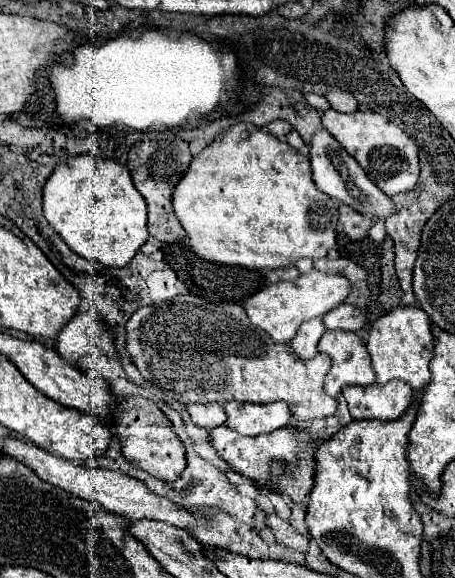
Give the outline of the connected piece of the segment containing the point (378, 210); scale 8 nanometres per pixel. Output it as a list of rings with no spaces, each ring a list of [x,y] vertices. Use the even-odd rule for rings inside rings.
[[[326,129],[316,131],[310,139],[310,169],[312,169],[312,179],[318,189],[322,189],[332,199],[338,199],[340,203],[350,205],[364,217],[378,217],[380,221],[384,221],[386,217],[394,213],[392,199],[384,195],[378,187],[374,187],[374,183],[362,171],[358,161],[352,155],[348,155],[348,151]]]

